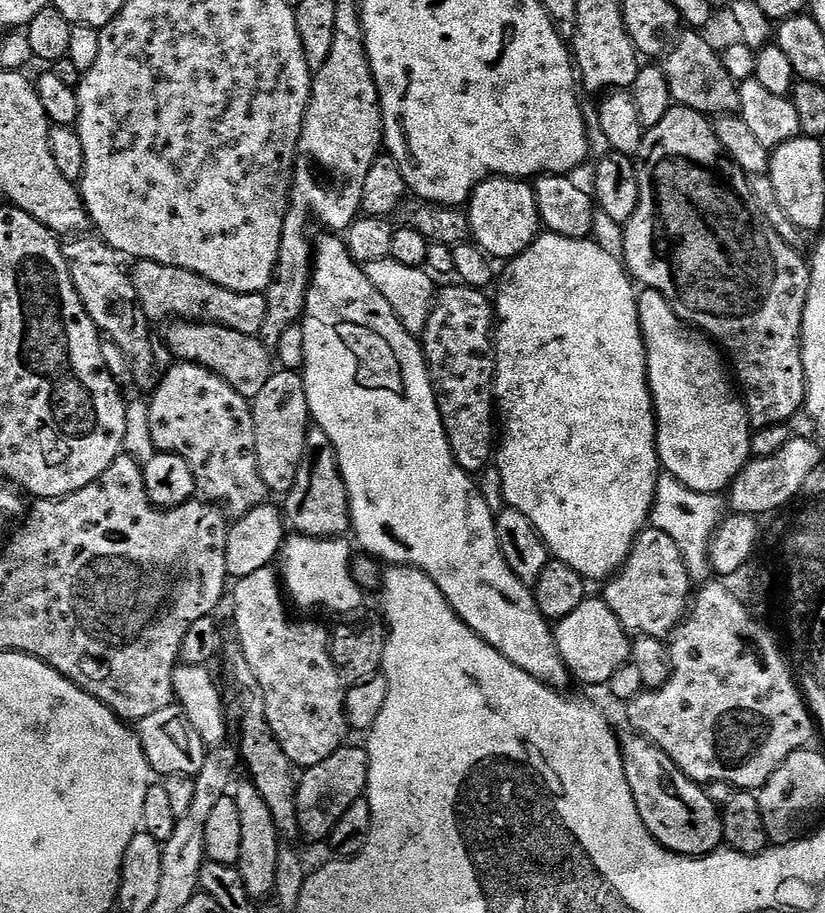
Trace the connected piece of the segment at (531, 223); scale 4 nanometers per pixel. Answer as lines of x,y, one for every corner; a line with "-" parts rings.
489,178
482,181
472,192
472,198
466,205
466,213
471,228
471,239
477,248
480,248
485,256
493,261
511,262
517,256
530,247
536,241
536,237
541,235
542,221
540,211
536,205
536,189
531,183
520,178

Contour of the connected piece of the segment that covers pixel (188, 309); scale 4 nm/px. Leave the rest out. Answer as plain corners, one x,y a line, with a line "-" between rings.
143,259
131,265
130,275
138,302
153,325
175,318
180,322
221,324
230,330
238,330
238,334
259,337
269,312
269,297
265,293
226,290
226,286
218,286
190,270

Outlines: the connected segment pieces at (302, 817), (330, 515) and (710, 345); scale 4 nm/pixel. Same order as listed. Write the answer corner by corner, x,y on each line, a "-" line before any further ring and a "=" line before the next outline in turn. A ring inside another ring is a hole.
345,744
318,766
305,769
295,787
296,816
300,836
312,842
329,839
335,824
342,818
344,812
367,791
368,774
367,749
351,744
=
315,426
309,427
308,444
304,448
304,457
300,463
296,481
292,489
283,497
283,500
283,515
291,527
293,524
297,528
295,531
301,536
340,538
345,535
344,531
349,531
352,528
352,507
348,504
348,491
340,473
340,464
336,461
336,451
320,428
=
655,287
641,291
636,305
640,330
644,333
644,352
648,356
648,388
652,392
652,407
656,414
656,451
663,471
690,490
723,493
744,465
743,459
732,454
732,442
748,444
753,437
747,407
730,379
729,369
728,372
724,369
725,357
703,331
681,320
679,311

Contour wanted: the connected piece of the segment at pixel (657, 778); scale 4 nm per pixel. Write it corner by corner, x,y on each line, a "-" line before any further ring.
628,734
622,740
624,773
626,782
634,794
634,802
638,806
638,814
648,827
648,833
663,847
681,856
702,856
715,852
722,844
722,824
718,819
717,805
708,800
705,789
691,780
679,766
665,754
657,744
652,744
639,734

